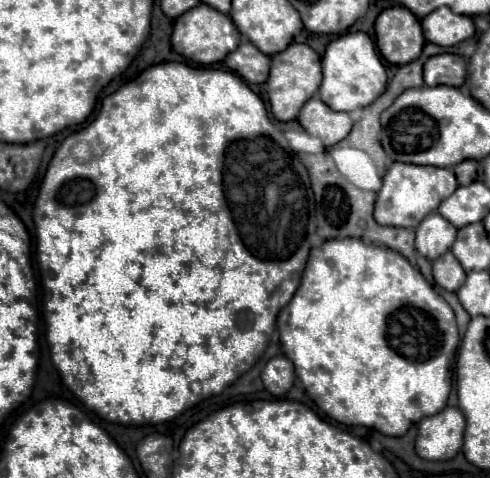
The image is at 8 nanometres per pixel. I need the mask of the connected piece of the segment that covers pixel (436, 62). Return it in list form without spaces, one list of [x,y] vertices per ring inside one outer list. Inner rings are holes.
[[[436,54],[424,64],[424,82],[428,86],[462,86],[466,78],[466,60],[458,54]]]

